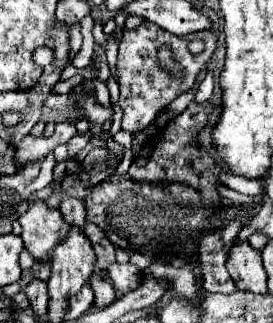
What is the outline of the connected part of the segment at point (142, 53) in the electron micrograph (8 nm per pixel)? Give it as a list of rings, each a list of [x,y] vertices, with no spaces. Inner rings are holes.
[[[159,26],[135,28],[135,30],[123,32],[123,38],[119,44],[119,56],[117,56],[117,74],[119,74],[119,88],[121,88],[119,106],[123,110],[121,130],[125,132],[145,130],[167,104],[171,104],[179,94],[189,90],[195,82],[197,72],[211,60],[211,54],[215,50],[215,40],[217,40],[215,34],[203,34],[203,32],[189,34],[189,36],[171,36]],[[197,38],[203,40],[205,50],[201,54],[191,54],[187,46]],[[159,46],[169,46],[171,50],[175,50],[177,60],[181,62],[181,66],[185,66],[185,78],[181,82],[173,82],[173,78],[169,78],[169,74],[159,68],[159,62],[157,62]]]

